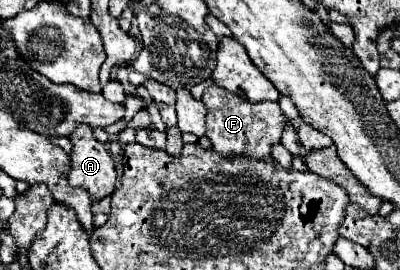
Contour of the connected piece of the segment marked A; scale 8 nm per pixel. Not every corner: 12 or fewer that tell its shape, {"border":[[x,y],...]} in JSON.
{"border":[[88,125],[70,133],[72,187],[112,195],[110,151]]}

